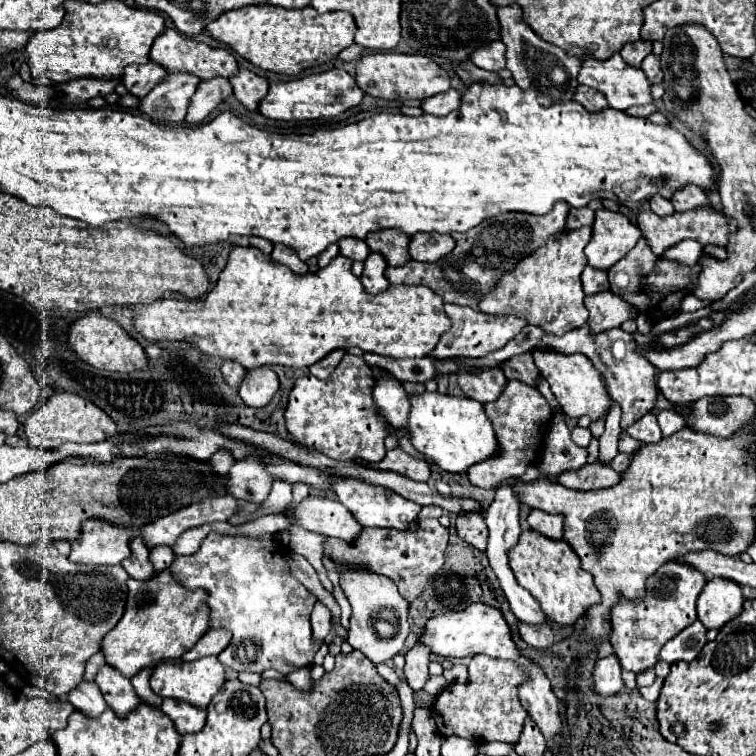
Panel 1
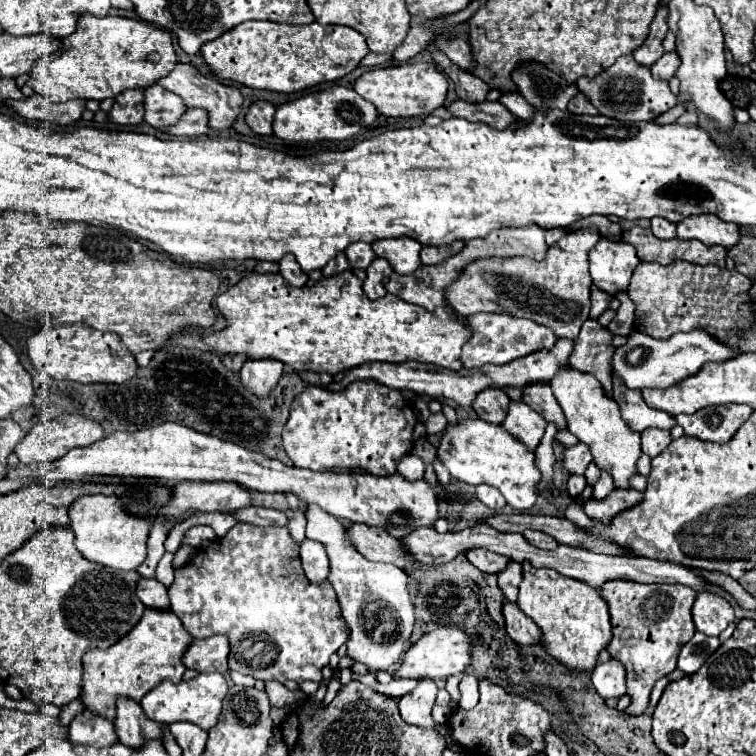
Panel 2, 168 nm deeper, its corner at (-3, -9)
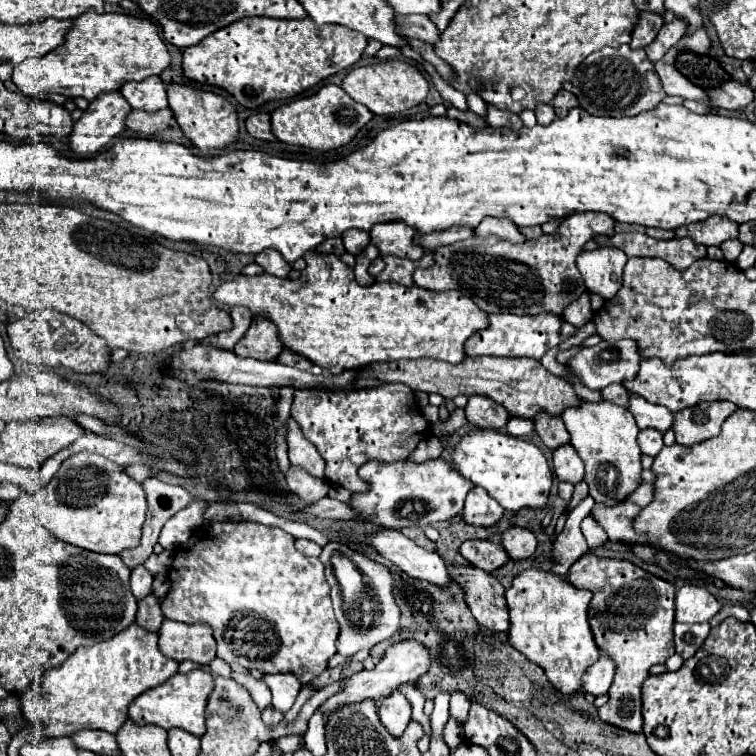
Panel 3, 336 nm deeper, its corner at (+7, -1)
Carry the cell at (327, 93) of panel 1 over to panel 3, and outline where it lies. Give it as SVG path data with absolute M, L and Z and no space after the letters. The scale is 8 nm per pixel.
M326 84L312 96L296 98L292 102L278 106L272 112L272 134L286 144L296 144L326 152L342 144L348 144L370 118L372 112L364 104L348 98L348 94L340 86Z

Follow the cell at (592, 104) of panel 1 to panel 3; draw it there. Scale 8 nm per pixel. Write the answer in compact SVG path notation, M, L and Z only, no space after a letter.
M560 90L556 96L554 96L554 110L556 110L556 116L562 118L568 114L570 108L576 108L578 106L578 98L568 92L568 90Z

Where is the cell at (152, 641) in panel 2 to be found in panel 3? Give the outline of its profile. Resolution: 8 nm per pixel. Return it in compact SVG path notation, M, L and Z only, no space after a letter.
M132 624L106 642L76 648L58 670L48 670L40 684L20 694L24 716L40 724L42 730L34 740L42 736L70 736L84 728L116 734L128 716L128 704L178 670L178 662L158 650L158 636L158 632L148 634L148 630L140 630L140 626Z

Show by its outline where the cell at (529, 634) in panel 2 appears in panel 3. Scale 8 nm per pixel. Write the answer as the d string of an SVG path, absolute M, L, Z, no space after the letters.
M450 568L450 574L464 588L474 618L492 632L508 632L508 608L494 602L494 598L504 598L504 586L478 568Z

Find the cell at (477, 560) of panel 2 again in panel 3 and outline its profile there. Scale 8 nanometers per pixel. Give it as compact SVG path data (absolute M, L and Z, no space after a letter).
M466 540L458 550L472 566L480 566L480 570L492 572L508 562L508 554L502 546L496 546L488 540Z

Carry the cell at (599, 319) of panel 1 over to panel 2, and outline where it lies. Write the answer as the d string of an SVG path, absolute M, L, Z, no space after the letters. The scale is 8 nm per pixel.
M586 320L586 324L582 326L578 338L574 340L574 350L572 350L570 360L568 360L574 370L592 374L602 384L608 398L612 398L612 380L610 380L610 354L612 352L614 352L612 334L606 328L602 328L596 320Z

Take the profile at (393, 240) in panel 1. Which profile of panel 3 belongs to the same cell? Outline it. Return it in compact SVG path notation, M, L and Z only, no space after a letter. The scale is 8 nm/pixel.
M404 222L376 224L370 230L370 242L384 256L392 254L392 256L398 256L398 258L418 260L424 254L424 250L420 246L416 246L412 240L414 240L414 232Z

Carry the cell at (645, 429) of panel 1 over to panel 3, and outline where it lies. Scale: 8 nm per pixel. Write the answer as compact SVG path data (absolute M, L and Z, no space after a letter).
M652 428L640 430L640 434L638 434L638 446L640 446L642 454L656 456L662 450L662 446L664 446L662 434L658 430L652 430Z

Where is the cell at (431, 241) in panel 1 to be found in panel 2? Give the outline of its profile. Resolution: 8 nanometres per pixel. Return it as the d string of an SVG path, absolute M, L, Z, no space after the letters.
M452 242L450 246L440 246L440 248L424 246L420 252L420 258L422 258L422 264L438 264L438 262L444 262L446 258L458 254L462 248L464 248L464 242Z

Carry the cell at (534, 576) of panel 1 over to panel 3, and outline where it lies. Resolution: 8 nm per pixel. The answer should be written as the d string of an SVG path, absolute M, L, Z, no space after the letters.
M528 568L514 576L512 586L506 590L506 602L510 610L510 644L520 650L530 662L542 666L546 670L548 680L562 694L572 694L582 688L582 674L588 666L592 666L600 658L600 650L592 638L592 628L588 626L588 606L592 600L592 592L580 590L572 586L566 576L558 576L554 572L542 568Z

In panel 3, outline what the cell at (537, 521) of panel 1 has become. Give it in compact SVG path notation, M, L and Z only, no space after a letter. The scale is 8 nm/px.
M510 526L502 534L502 544L504 544L504 550L508 552L510 558L522 560L522 558L528 558L534 554L538 540L532 530L520 528L520 526Z

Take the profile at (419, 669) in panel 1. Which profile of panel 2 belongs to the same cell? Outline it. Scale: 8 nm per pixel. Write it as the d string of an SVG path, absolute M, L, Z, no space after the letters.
M422 680L418 682L418 686L400 698L398 708L400 708L400 716L406 724L414 724L414 726L426 726L426 728L434 728L434 720L430 716L434 700L436 700L436 684L430 680Z

